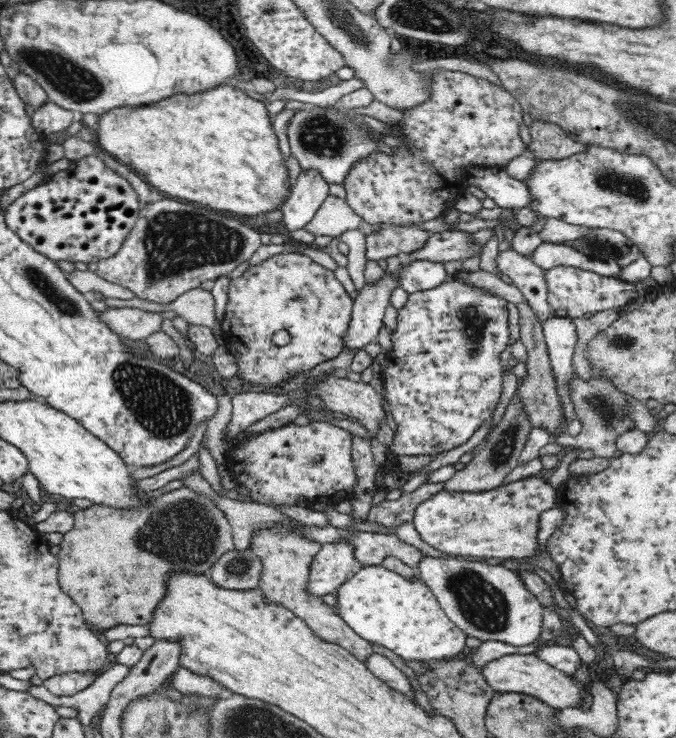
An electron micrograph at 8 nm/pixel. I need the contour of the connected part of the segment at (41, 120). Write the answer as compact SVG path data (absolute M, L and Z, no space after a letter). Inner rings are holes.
M52 101L38 106L31 118L34 130L44 136L52 132L66 131L73 123L72 111Z

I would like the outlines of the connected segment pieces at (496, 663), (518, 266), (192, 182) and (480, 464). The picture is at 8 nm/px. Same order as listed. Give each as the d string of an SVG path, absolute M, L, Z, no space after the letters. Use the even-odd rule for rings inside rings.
M536 653L504 654L496 660L486 662L478 670L480 670L488 685L495 691L529 694L553 709L579 707L580 698L584 696L585 688L588 688L588 684L582 687L573 676L565 675L562 671L544 662L544 660L540 660Z
M514 249L500 251L496 264L500 272L510 276L512 283L526 297L527 304L540 321L555 317L547 300L548 283L545 268L540 268L531 256L524 256Z
M229 84L217 86L204 94L178 94L152 106L109 110L100 115L97 132L106 154L116 157L139 173L150 186L174 196L175 200L182 198L208 204L214 210L256 217L281 210L294 186L288 180L287 160L280 150L266 105Z
M520 361L519 364L514 366L514 375L518 380L516 392L511 396L508 404L505 406L501 419L493 427L493 431L488 438L484 448L476 453L472 461L460 470L454 471L453 477L447 480L443 486L446 490L453 490L454 492L476 492L476 490L494 490L498 486L502 486L502 480L504 476L510 474L516 464L518 464L518 458L526 442L528 442L528 436L533 429L530 419L527 415L527 410L523 405L522 399L519 395L519 386L524 384L524 380L528 378L528 362Z

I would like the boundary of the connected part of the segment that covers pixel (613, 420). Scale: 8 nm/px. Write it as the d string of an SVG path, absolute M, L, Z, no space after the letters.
M592 362L590 363L590 372L592 376L590 381L587 381L579 378L573 370L572 379L569 379L569 384L566 385L572 405L574 405L576 418L581 422L581 432L576 438L562 436L560 444L568 449L590 450L598 458L612 459L614 452L618 450L620 436L637 428L636 423L627 412L627 404L631 405L631 400L636 398L616 388L610 377L606 377L600 369L592 367Z

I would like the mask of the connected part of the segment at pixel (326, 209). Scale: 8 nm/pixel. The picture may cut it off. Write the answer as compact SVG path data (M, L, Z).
M329 194L305 228L316 237L339 237L346 230L358 228L360 220L344 198Z

